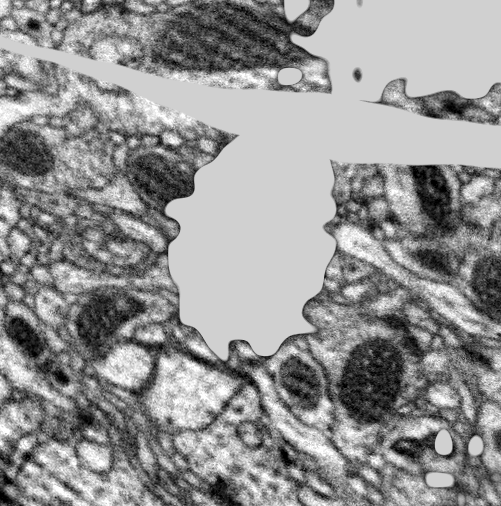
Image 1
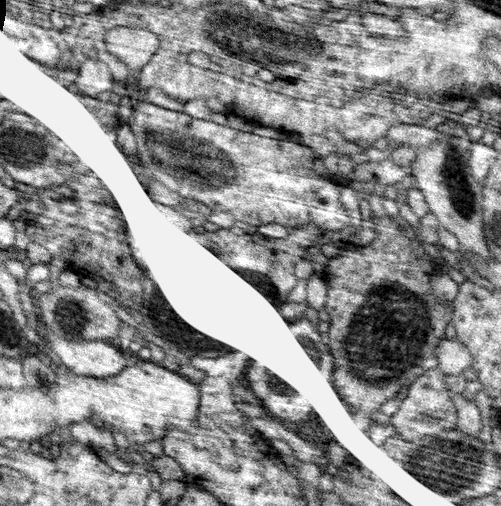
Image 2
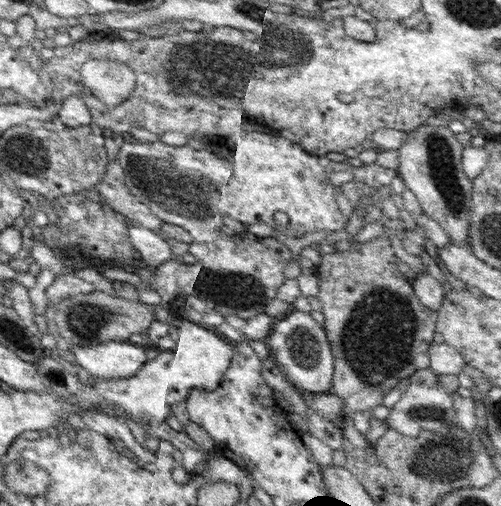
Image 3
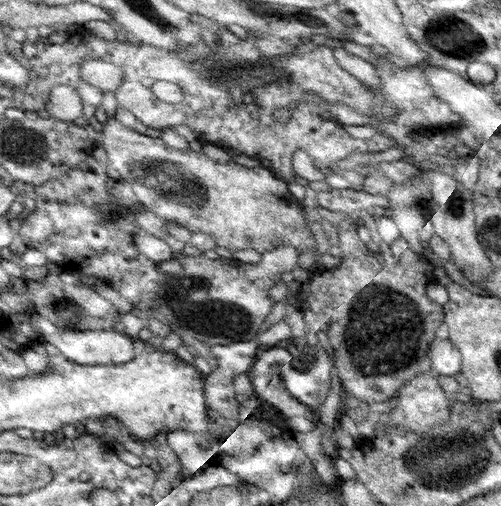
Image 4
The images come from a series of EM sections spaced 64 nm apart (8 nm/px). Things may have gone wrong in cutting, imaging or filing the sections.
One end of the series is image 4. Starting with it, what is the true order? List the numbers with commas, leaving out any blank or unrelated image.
4, 2, 3, 1

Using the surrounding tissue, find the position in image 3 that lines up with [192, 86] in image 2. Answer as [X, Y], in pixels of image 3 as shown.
[169, 121]

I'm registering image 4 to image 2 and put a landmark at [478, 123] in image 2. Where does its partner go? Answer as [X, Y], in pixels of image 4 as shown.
[444, 158]

